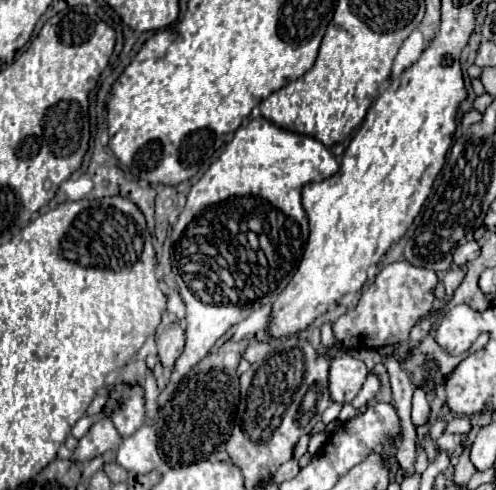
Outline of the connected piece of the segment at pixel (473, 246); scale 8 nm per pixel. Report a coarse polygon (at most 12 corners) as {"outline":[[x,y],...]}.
{"outline":[[472,240],[454,252],[454,264],[478,258],[480,246]]}

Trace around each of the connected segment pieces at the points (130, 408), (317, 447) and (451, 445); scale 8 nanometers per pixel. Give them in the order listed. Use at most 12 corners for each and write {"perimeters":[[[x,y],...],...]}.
{"perimeters":[[[118,384],[106,406],[122,438],[144,422],[140,386]],[[318,432],[310,438],[308,452],[318,454],[328,436]],[[442,434],[436,440],[440,450],[456,448],[460,440],[460,434]]]}

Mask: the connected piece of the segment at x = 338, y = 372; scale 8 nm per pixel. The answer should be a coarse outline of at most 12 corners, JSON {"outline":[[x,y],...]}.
{"outline":[[342,350],[330,364],[330,396],[350,402],[366,382],[362,360]]}

